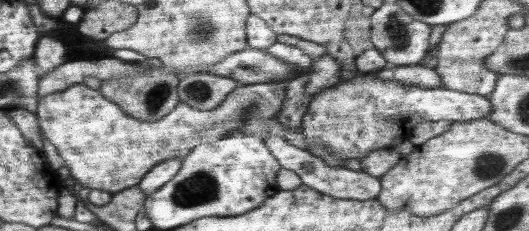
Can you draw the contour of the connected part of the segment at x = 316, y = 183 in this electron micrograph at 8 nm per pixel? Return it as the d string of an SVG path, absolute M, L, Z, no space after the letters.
M266 137L263 141L282 168L297 173L304 185L308 185L320 194L324 193L335 199L367 201L376 198L381 193L379 178L372 177L364 171L358 172L346 167L328 166L324 158L290 145L282 137Z

